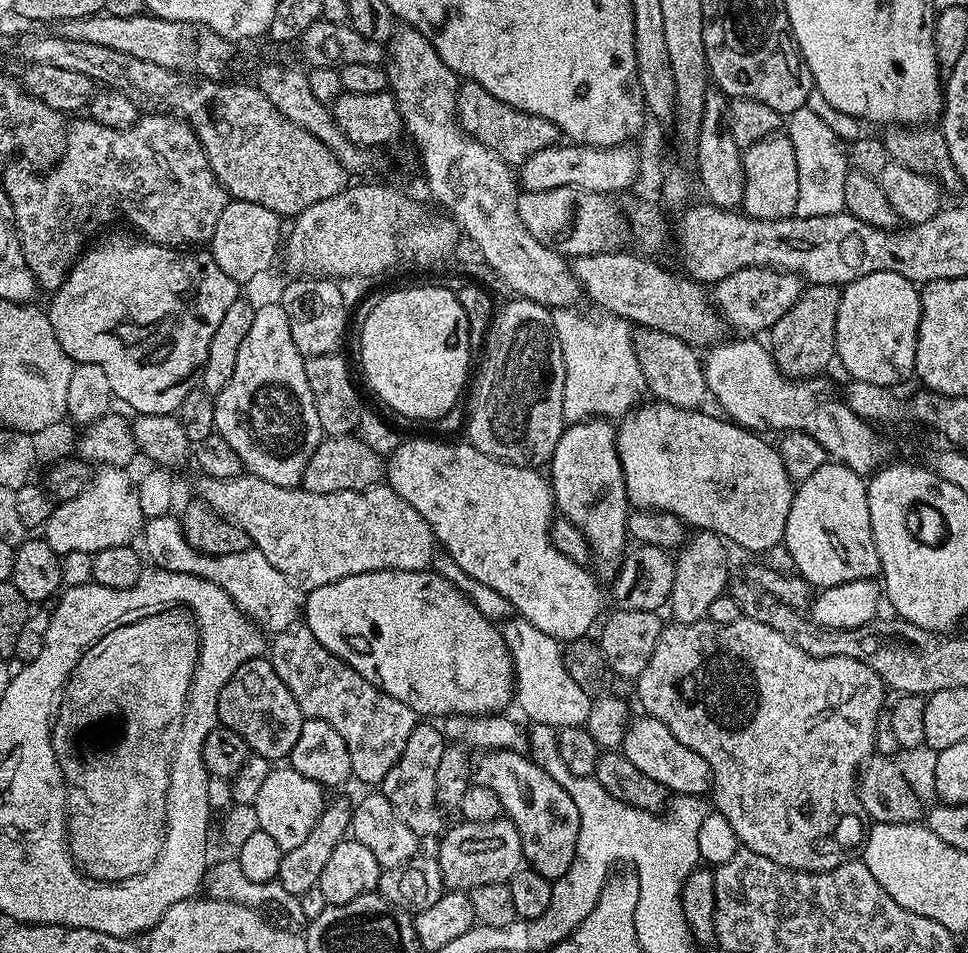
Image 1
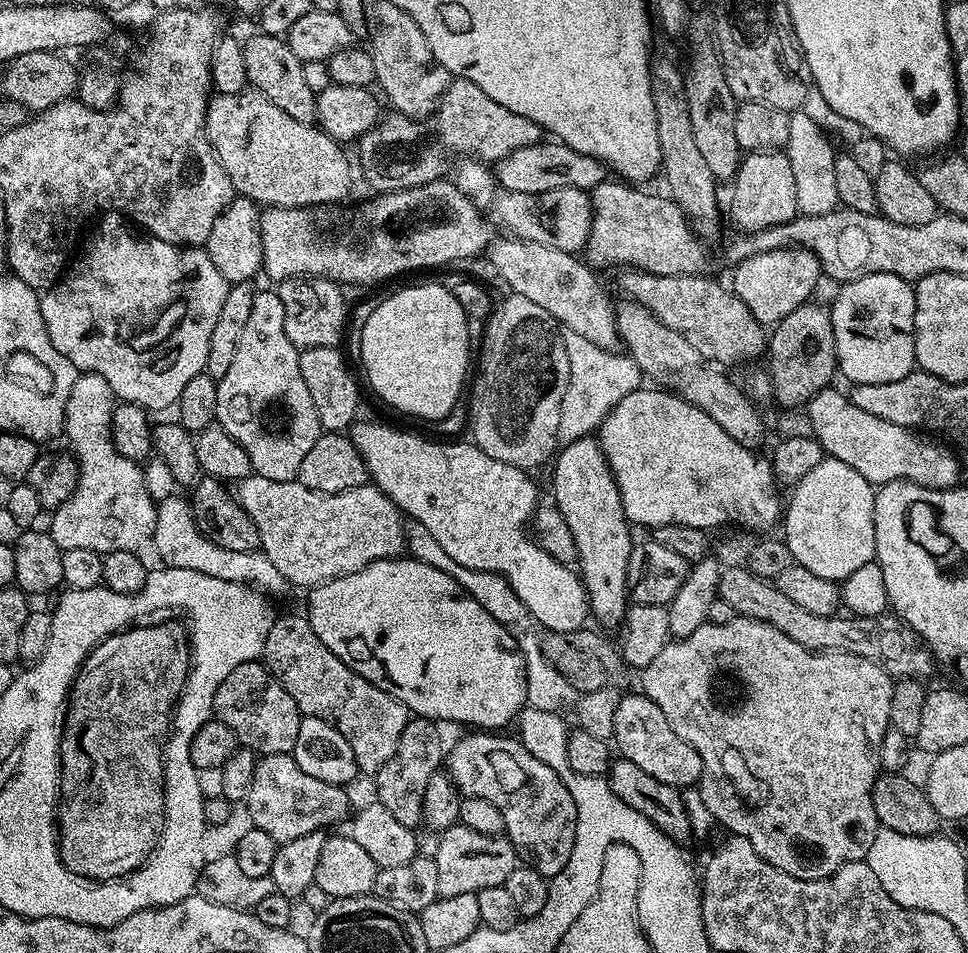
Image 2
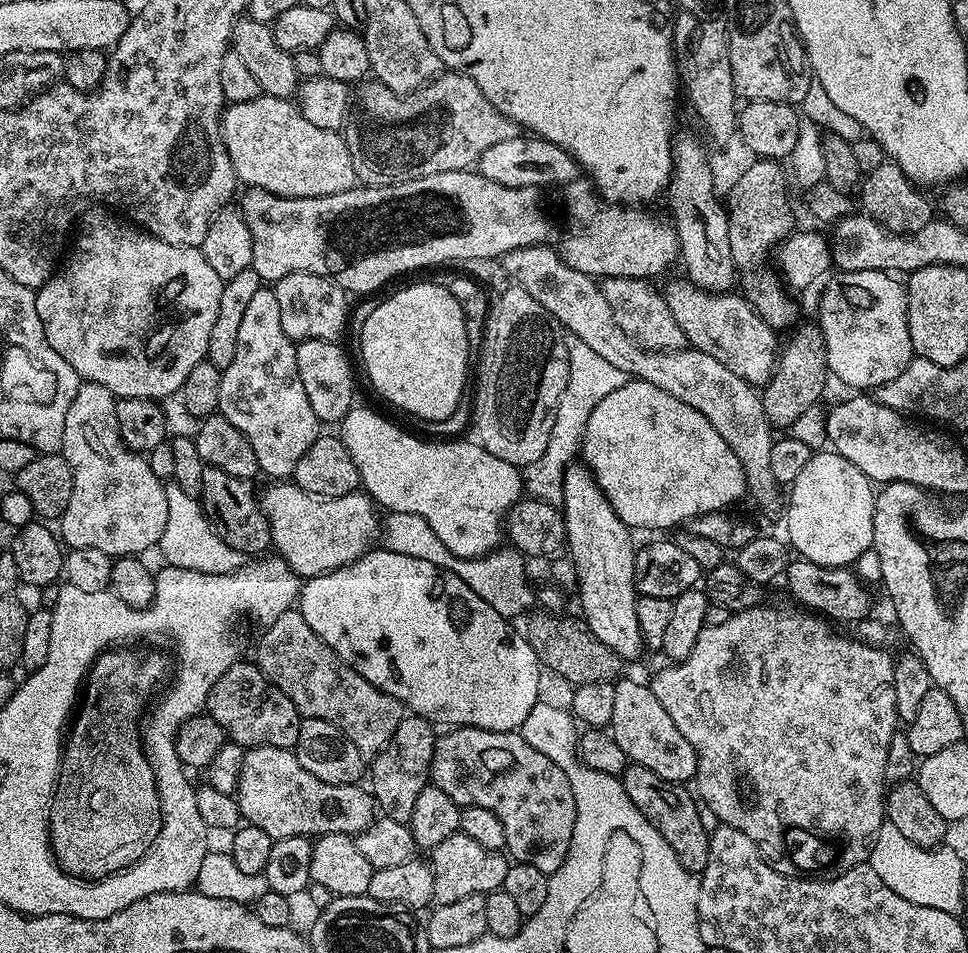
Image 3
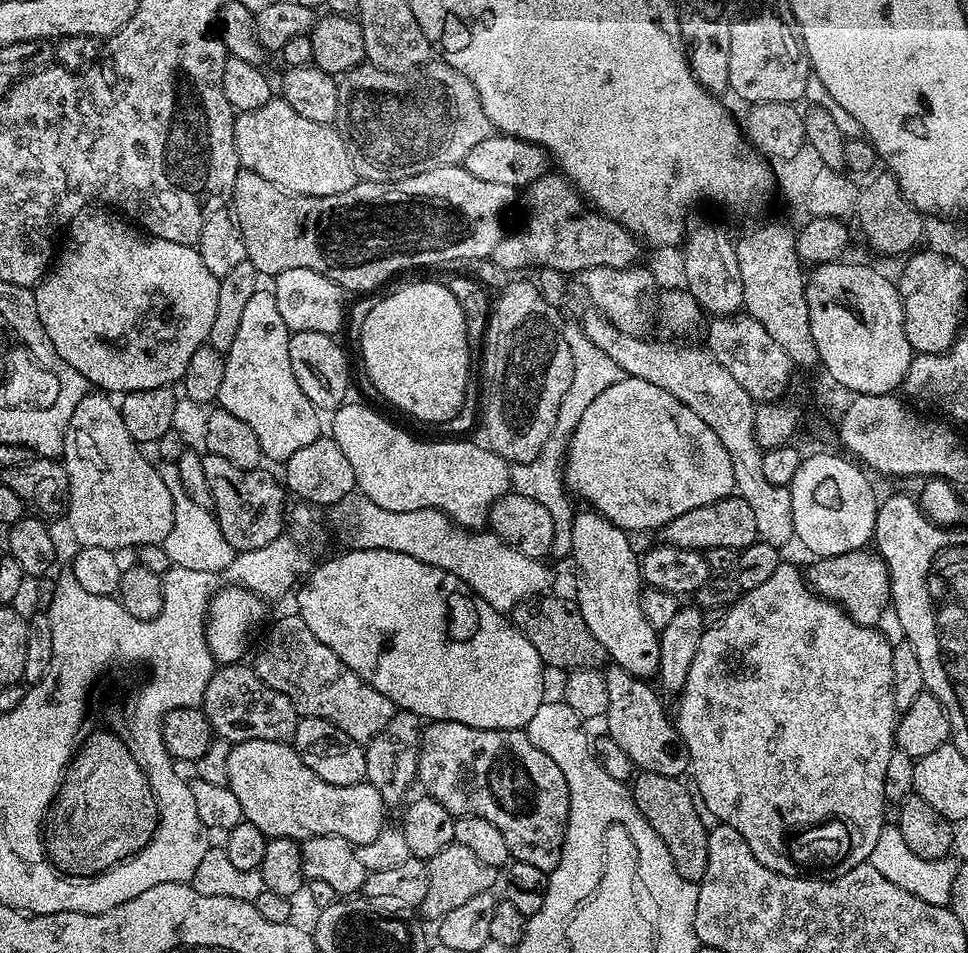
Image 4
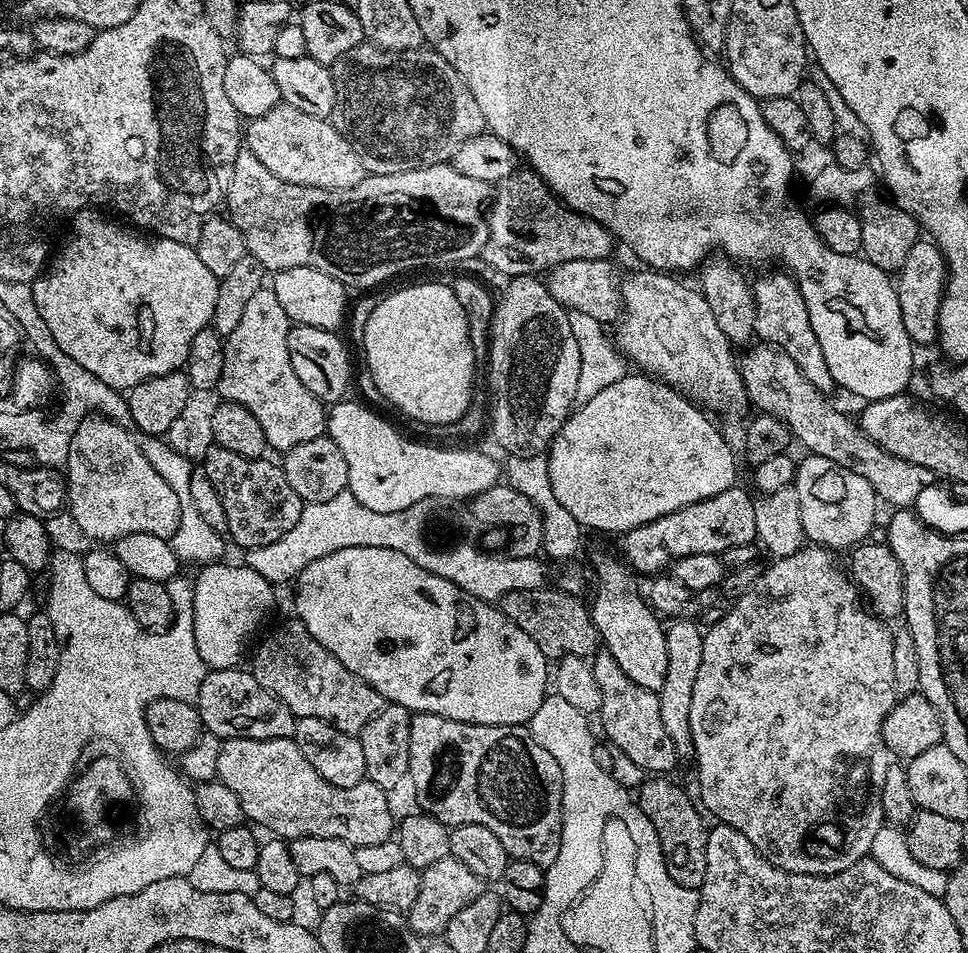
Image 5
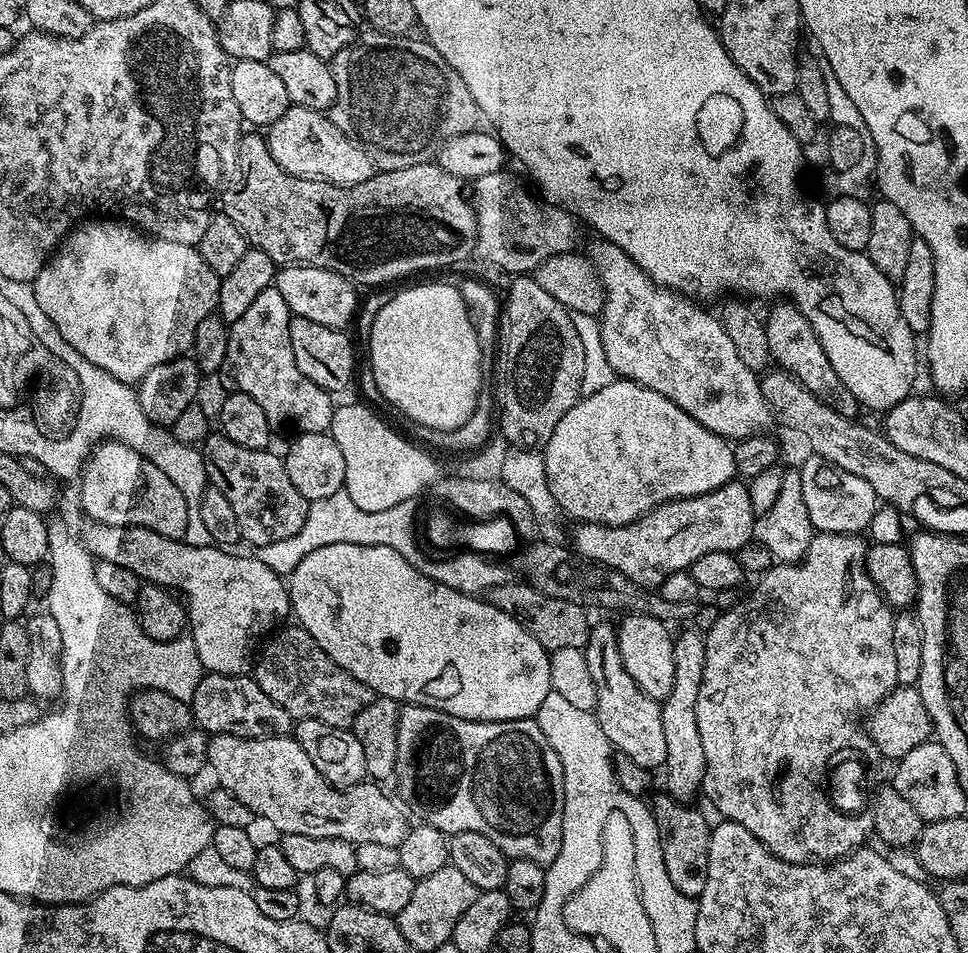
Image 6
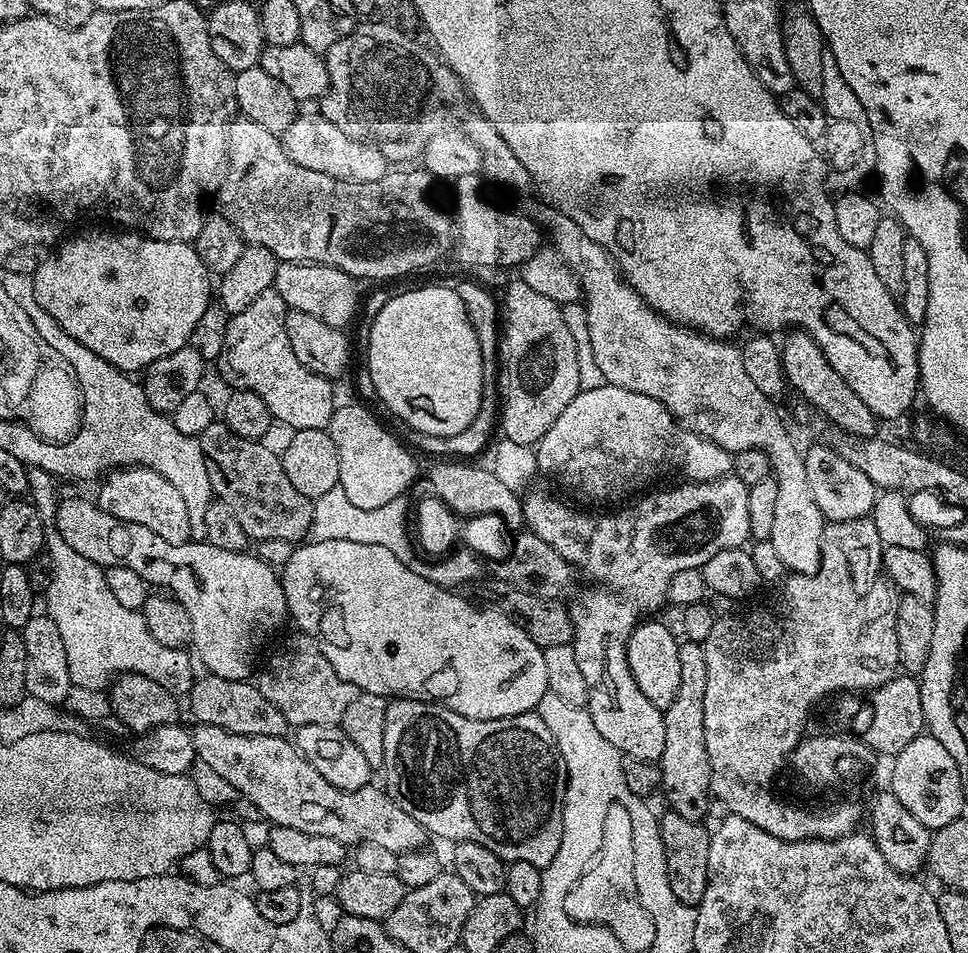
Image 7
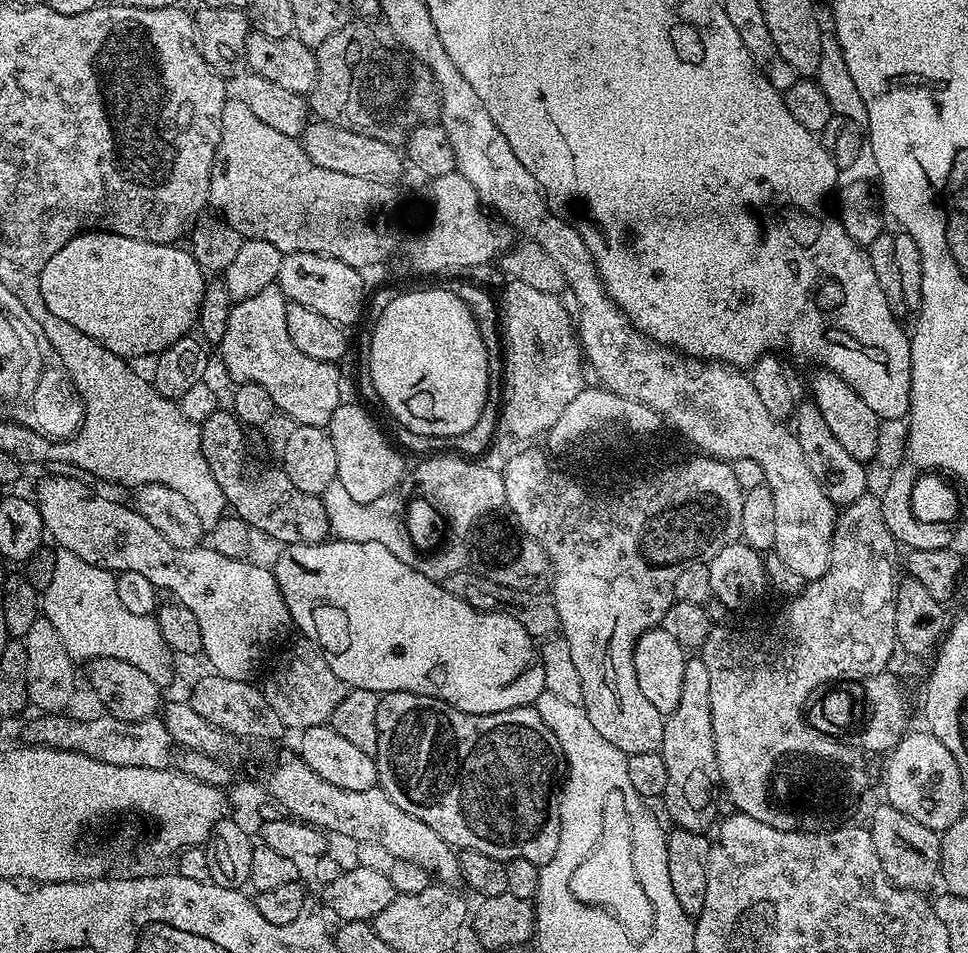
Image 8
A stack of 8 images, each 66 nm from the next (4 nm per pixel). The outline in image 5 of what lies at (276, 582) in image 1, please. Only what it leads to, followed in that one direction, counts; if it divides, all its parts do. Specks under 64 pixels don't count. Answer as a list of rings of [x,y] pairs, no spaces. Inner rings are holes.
[[[158,436],[147,437],[143,441],[142,447],[146,458],[150,462],[150,466],[154,466],[154,470],[158,470],[158,474],[162,474],[162,478],[166,478],[166,483],[170,486],[170,490],[174,490],[174,494],[178,494],[180,525],[178,530],[174,530],[174,534],[170,537],[174,554],[185,565],[196,564],[195,566],[203,566],[217,563],[223,557],[220,555],[224,552],[225,537],[218,530],[213,530],[212,527],[206,526],[206,522],[202,522],[202,518],[194,506],[194,498],[190,496],[190,484],[194,471],[194,465],[191,464],[193,461],[187,456],[178,454],[178,450],[170,447],[167,439]]]

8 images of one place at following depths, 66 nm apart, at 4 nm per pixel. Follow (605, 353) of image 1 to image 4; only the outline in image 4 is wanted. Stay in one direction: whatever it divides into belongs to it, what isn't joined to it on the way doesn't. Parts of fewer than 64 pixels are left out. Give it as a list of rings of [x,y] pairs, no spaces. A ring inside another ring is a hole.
[[[569,323],[564,329],[564,337],[566,342],[570,342],[570,352],[574,358],[574,378],[570,380],[570,390],[566,390],[566,395],[562,398],[556,425],[550,438],[546,438],[546,446],[538,450],[538,458],[525,464],[511,465],[511,491],[526,494],[526,498],[534,498],[534,502],[539,502],[549,512],[550,518],[554,518],[554,542],[551,555],[568,558],[572,555],[572,517],[574,515],[573,497],[564,482],[564,461],[568,459],[568,443],[582,418],[582,413],[590,406],[590,402],[594,402],[594,398],[598,398],[602,390],[610,390],[614,382],[621,380],[622,373],[618,362],[614,362],[614,358],[610,358],[600,350],[584,333],[579,323]]]

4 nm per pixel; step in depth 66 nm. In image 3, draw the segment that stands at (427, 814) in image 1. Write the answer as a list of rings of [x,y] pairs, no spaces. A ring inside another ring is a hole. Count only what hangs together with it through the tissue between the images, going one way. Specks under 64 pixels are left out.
[[[405,714],[402,722],[398,722],[398,730],[394,730],[394,738],[390,738],[388,745],[377,756],[371,757],[372,788],[370,787],[370,795],[375,807],[383,815],[394,818],[394,822],[403,824],[410,822],[410,814],[414,814],[414,801],[430,782],[437,739],[438,732],[431,720]]]

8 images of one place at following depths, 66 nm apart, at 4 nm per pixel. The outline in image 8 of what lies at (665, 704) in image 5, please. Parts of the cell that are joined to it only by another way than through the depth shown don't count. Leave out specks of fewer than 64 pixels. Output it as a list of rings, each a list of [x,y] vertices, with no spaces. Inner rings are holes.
[[[689,658],[686,662],[686,671],[682,677],[682,699],[678,701],[678,710],[671,712],[664,721],[659,754],[666,762],[666,790],[662,803],[669,818],[673,820],[671,823],[682,830],[707,833],[717,823],[716,799],[721,799],[722,789],[718,758],[714,750],[714,718],[710,716],[710,674],[702,659]]]

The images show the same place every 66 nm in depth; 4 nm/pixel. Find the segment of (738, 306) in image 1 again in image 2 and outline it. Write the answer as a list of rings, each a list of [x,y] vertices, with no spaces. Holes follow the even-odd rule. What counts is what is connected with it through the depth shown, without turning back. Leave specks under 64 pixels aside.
[[[805,248],[766,250],[739,261],[733,268],[736,269],[732,272],[730,287],[762,326],[775,326],[779,320],[786,318],[786,314],[809,303],[816,283],[822,280],[818,258]]]

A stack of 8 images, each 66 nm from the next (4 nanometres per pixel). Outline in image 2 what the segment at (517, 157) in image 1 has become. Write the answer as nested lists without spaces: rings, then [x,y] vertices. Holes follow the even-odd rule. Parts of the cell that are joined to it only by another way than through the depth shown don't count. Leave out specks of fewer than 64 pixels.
[[[463,78],[453,79],[449,84],[431,122],[403,116],[395,110],[389,113],[389,116],[388,113],[381,115],[379,122],[362,134],[355,145],[360,155],[359,171],[360,168],[364,171],[365,182],[380,194],[434,182],[441,175],[444,159],[452,153],[456,158],[495,162],[506,158],[506,154],[514,154],[514,150],[522,150],[522,146],[532,146],[542,140],[542,130],[530,122],[530,118],[522,118],[522,114],[498,106],[490,94]]]

